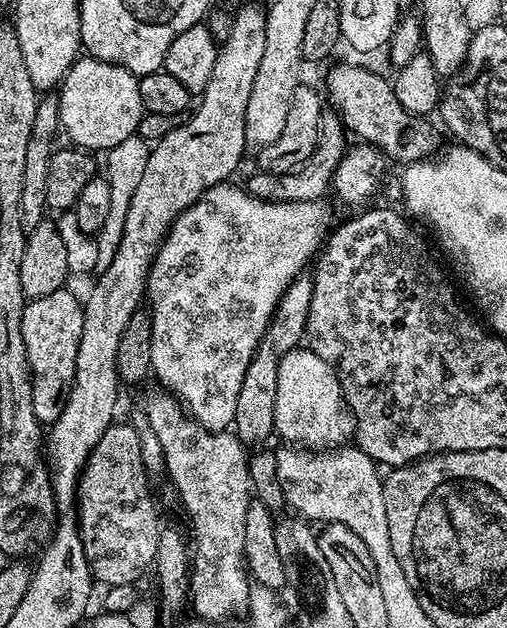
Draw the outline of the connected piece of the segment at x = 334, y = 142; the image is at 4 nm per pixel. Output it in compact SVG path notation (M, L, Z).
M325 111L323 120L320 122L319 140L315 145L314 152L299 167L299 169L286 174L272 174L268 171L255 171L248 182L246 189L255 198L266 199L267 202L315 202L327 195L332 183L334 172L338 164L344 158L348 150L346 144L347 133L343 128L335 111Z

